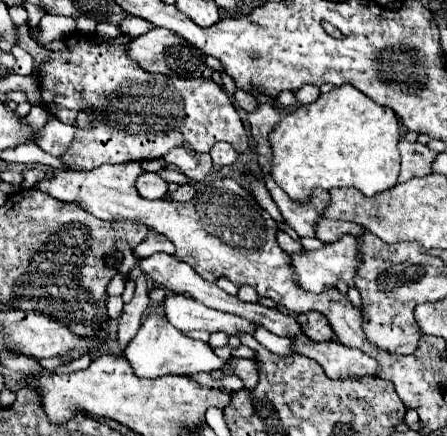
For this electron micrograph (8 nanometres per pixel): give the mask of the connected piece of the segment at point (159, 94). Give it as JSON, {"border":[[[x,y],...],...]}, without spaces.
{"border":[[[74,31],[72,35],[62,39],[66,51],[52,51],[50,59],[42,63],[38,69],[38,87],[42,105],[62,123],[76,125],[76,115],[82,109],[94,109],[98,113],[94,121],[94,129],[76,129],[70,147],[66,149],[60,161],[70,169],[94,169],[104,163],[128,163],[128,161],[150,161],[164,157],[174,147],[190,147],[198,153],[208,153],[214,143],[226,141],[234,145],[238,153],[248,149],[248,135],[246,129],[220,85],[212,79],[198,77],[198,79],[180,79],[180,77],[166,77],[166,75],[152,75],[146,73],[136,61],[126,55],[126,45],[110,45],[94,41],[94,35],[86,35]]]}

